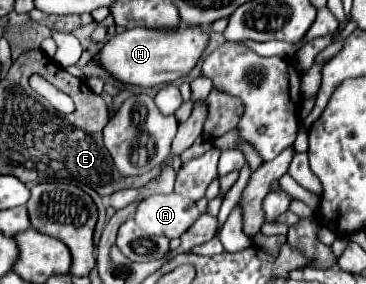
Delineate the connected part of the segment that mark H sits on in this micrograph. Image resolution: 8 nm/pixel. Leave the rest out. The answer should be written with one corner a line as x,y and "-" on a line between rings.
180,24
174,32
158,32
156,28
132,28
112,36
100,56
98,64
114,74
120,82
136,86
160,86
176,82
198,64
204,50
208,48
208,32
198,26

